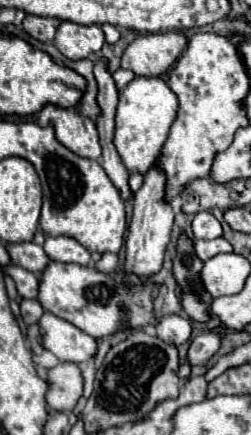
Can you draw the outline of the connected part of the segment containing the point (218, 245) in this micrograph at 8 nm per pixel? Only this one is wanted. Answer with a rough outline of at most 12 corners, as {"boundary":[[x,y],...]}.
{"boundary":[[224,239],[194,241],[198,259],[208,261],[218,253],[232,253],[232,245]]}

